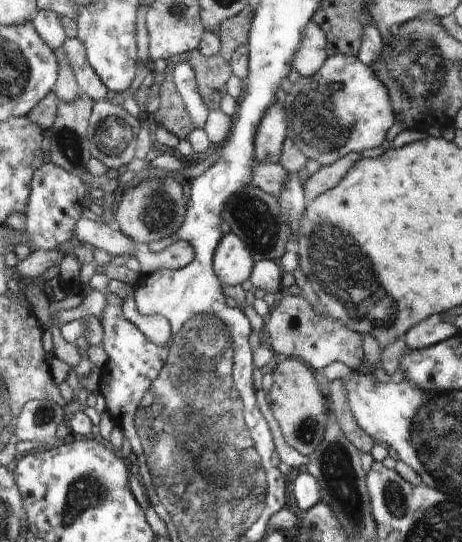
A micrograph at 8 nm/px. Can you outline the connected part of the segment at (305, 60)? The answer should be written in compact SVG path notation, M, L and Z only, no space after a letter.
M313 20L308 22L304 29L303 43L299 52L293 57L293 69L299 72L300 76L313 76L327 60L325 51L325 33Z

